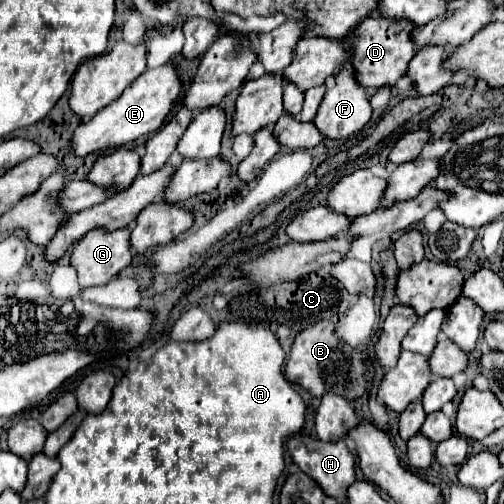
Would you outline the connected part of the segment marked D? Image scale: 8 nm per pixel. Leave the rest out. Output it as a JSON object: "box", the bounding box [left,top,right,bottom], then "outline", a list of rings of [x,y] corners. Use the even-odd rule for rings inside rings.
{"box":[342,14,414,88],"outline":[[[370,14],[368,18],[364,18],[354,26],[354,30],[342,40],[342,44],[350,54],[348,62],[352,64],[354,78],[358,80],[360,86],[364,88],[394,86],[394,82],[404,76],[406,66],[414,56],[414,44],[410,40],[410,32],[412,32],[410,22],[388,20],[378,14]]]}

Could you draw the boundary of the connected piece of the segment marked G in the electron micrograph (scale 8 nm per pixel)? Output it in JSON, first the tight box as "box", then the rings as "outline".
{"box":[70,228,132,288],"outline":[[[120,228],[114,232],[106,230],[90,230],[86,238],[82,238],[74,248],[70,256],[70,266],[78,272],[78,284],[80,288],[90,286],[104,286],[108,284],[118,272],[122,272],[126,266],[132,264],[132,252],[130,252],[130,232]]]}

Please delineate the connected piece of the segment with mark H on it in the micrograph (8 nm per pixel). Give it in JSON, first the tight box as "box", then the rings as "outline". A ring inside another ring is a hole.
{"box":[288,436,356,502],"outline":[[[294,436],[288,442],[288,450],[292,454],[292,460],[298,464],[298,468],[306,472],[314,482],[318,482],[318,486],[326,492],[326,496],[340,498],[342,502],[346,502],[346,490],[350,488],[350,482],[356,482],[356,472],[354,472],[356,460],[348,452],[344,440],[330,444],[318,438],[310,438],[310,436]]]}

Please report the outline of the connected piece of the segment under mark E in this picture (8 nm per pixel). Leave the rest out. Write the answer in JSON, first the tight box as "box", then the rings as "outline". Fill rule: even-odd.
{"box":[70,64,182,158],"outline":[[[164,64],[160,68],[148,68],[146,72],[142,72],[142,76],[136,78],[136,82],[132,82],[130,88],[126,88],[120,94],[120,98],[110,102],[106,110],[100,110],[88,122],[84,120],[74,130],[70,138],[72,154],[78,158],[86,158],[90,154],[102,154],[120,146],[130,146],[140,136],[148,136],[156,132],[162,126],[164,118],[168,116],[172,104],[178,100],[180,88],[182,88],[182,82],[172,64]]]}

